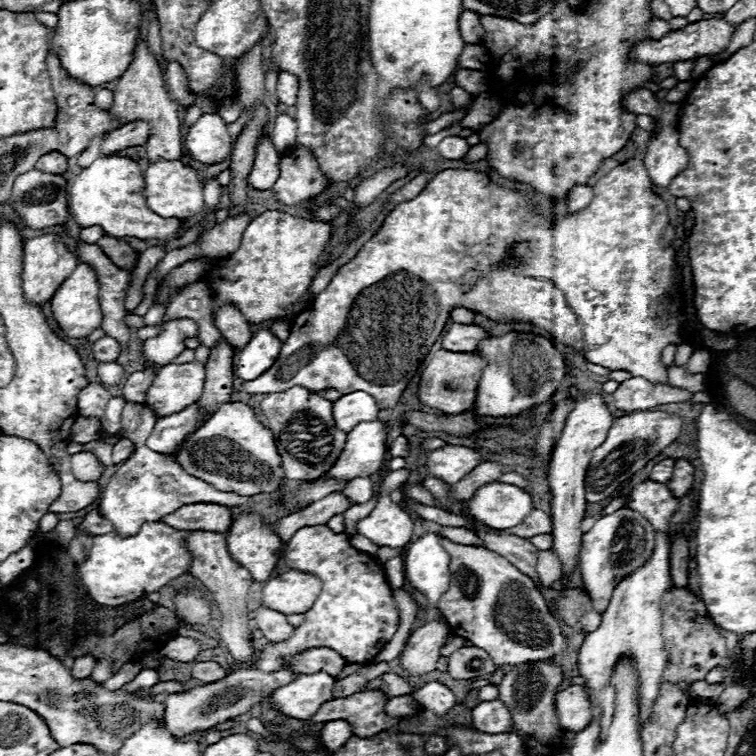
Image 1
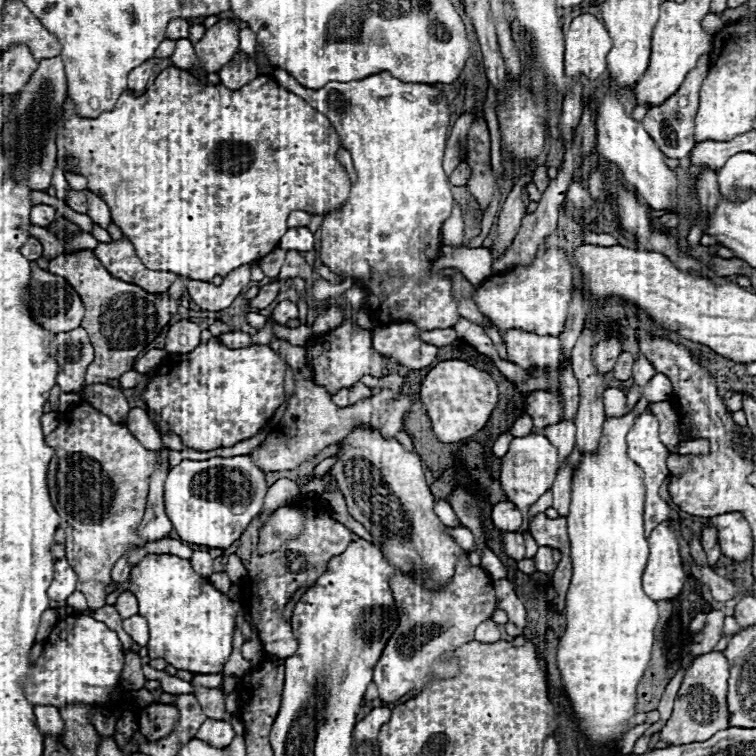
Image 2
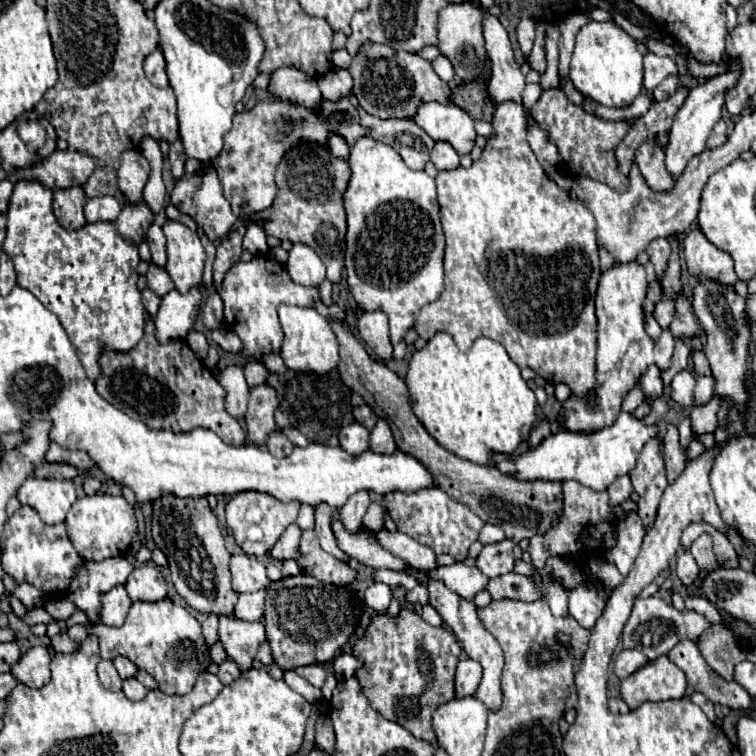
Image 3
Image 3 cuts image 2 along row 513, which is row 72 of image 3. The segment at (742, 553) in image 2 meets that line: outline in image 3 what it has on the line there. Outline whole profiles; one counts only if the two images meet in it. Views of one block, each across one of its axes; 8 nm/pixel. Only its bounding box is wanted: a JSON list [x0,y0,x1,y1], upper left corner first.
[664,62,738,180]

